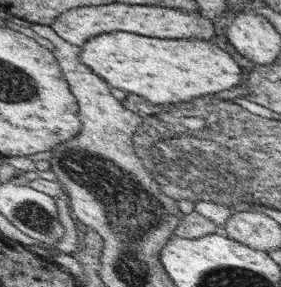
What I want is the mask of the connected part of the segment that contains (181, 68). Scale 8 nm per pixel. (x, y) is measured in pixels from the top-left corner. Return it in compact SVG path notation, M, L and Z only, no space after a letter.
M112 32L82 44L79 58L110 86L133 92L152 104L167 106L224 92L242 80L240 64L213 40L156 39L130 32Z

